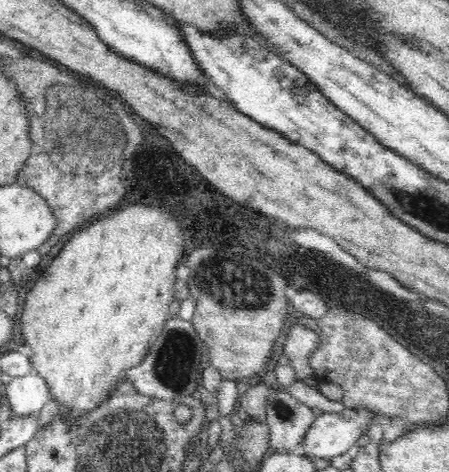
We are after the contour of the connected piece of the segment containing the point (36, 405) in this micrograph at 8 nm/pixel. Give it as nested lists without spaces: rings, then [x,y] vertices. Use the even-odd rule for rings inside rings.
[[[36,372],[13,378],[6,389],[12,417],[39,414],[51,400],[46,381]]]

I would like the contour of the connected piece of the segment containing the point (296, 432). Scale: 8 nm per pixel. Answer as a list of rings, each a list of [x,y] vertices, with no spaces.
[[[284,388],[271,389],[266,403],[267,425],[269,426],[269,446],[271,452],[285,452],[299,448],[306,431],[317,417],[312,408],[291,396]]]

